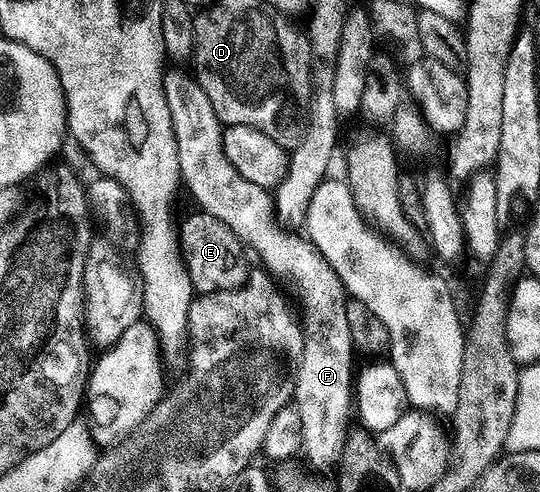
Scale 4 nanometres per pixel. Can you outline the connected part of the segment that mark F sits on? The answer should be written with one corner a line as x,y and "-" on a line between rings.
168,69
164,72
164,92
178,145
180,178
186,191
188,187
196,198
195,206
230,225
254,255
256,250
268,274
279,280
290,295
292,290
291,298
300,302
298,318
304,328
304,344
293,398
302,417
302,451
314,463
335,464
344,450
354,403
354,348
350,321
346,321
349,296
338,273
311,239
295,235
295,230
285,229
278,222
273,192
246,180
230,163
224,151
224,127
199,81
184,71

